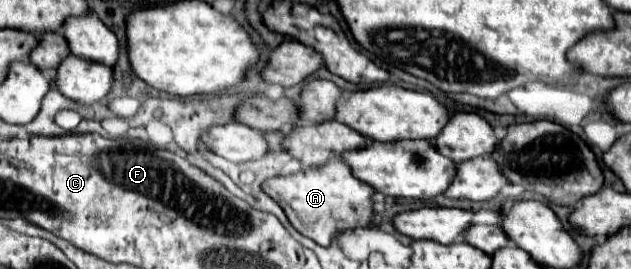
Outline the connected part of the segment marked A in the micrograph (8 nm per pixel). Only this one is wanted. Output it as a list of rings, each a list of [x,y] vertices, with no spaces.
[[[340,158],[330,160],[330,164],[322,164],[322,168],[306,168],[290,176],[270,178],[262,184],[262,190],[280,204],[290,224],[302,236],[320,246],[328,246],[332,236],[340,230],[368,226],[374,212],[374,202],[370,200],[374,190],[368,184],[354,180],[350,168]]]

